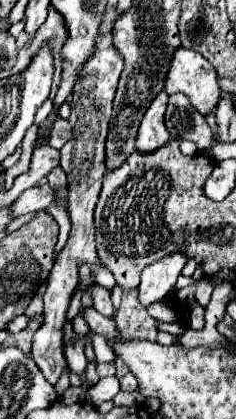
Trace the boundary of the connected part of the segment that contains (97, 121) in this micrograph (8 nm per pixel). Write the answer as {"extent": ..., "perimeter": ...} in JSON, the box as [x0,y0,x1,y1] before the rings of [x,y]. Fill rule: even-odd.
{"extent":[32,47,122,385],"perimeter":[[[108,47],[104,51],[96,51],[96,55],[84,65],[84,71],[80,71],[80,79],[76,79],[76,87],[72,93],[72,139],[62,147],[62,159],[60,167],[66,171],[68,177],[68,215],[72,221],[72,231],[68,237],[66,247],[62,249],[58,261],[54,263],[50,275],[48,275],[48,289],[44,293],[44,325],[34,333],[32,339],[32,357],[36,365],[40,367],[44,379],[54,385],[66,367],[66,359],[62,353],[62,337],[64,337],[64,323],[66,323],[66,309],[70,305],[70,295],[74,287],[78,285],[78,265],[84,261],[90,269],[95,271],[95,280],[102,287],[111,290],[116,284],[115,278],[100,263],[96,255],[96,243],[94,243],[94,207],[96,207],[96,195],[100,195],[102,179],[104,179],[104,143],[108,135],[108,125],[112,117],[112,101],[116,93],[116,85],[122,73],[122,59],[120,53],[114,47]]]}

